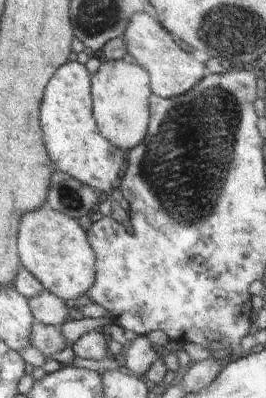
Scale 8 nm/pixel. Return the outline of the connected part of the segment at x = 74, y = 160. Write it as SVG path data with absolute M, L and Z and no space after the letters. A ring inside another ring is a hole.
M78 61L68 62L56 78L52 78L52 86L48 86L48 94L44 94L44 110L40 110L40 122L44 122L44 142L48 142L48 154L52 154L52 162L56 168L66 172L72 178L91 186L98 193L111 193L120 186L125 168L128 166L128 151L114 146L96 128L92 116L92 98L90 98L90 74Z

